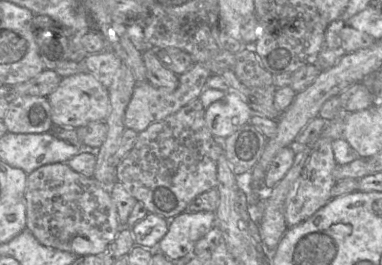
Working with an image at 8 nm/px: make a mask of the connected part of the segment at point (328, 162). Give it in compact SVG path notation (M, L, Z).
M320 136L314 143L300 177L287 197L285 221L288 227L293 227L307 220L318 209L332 199L331 190L336 184L336 180L334 179L334 169L337 166L332 149L332 141L333 140L330 138Z

